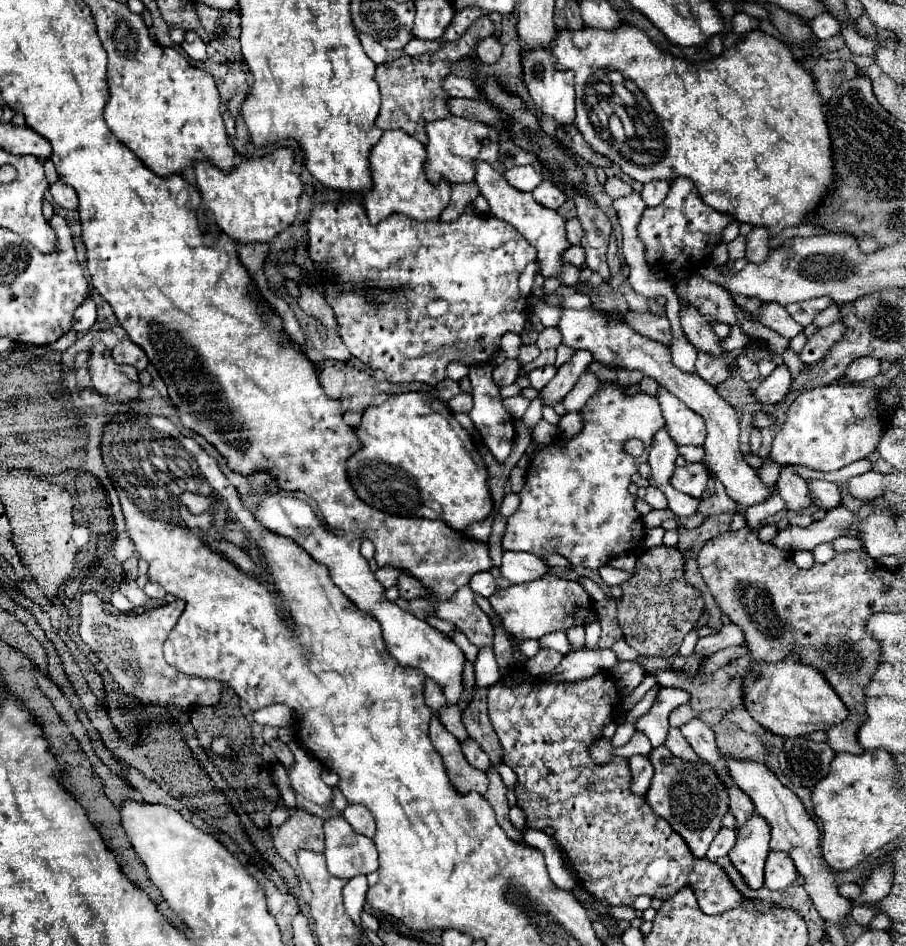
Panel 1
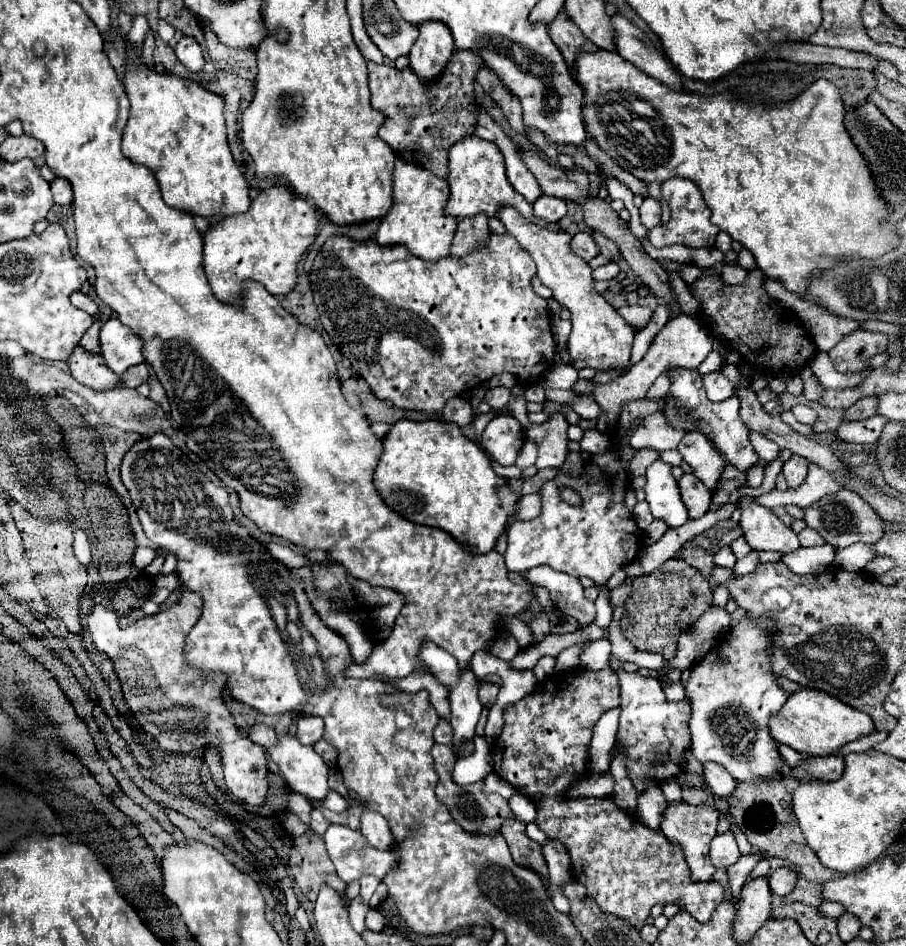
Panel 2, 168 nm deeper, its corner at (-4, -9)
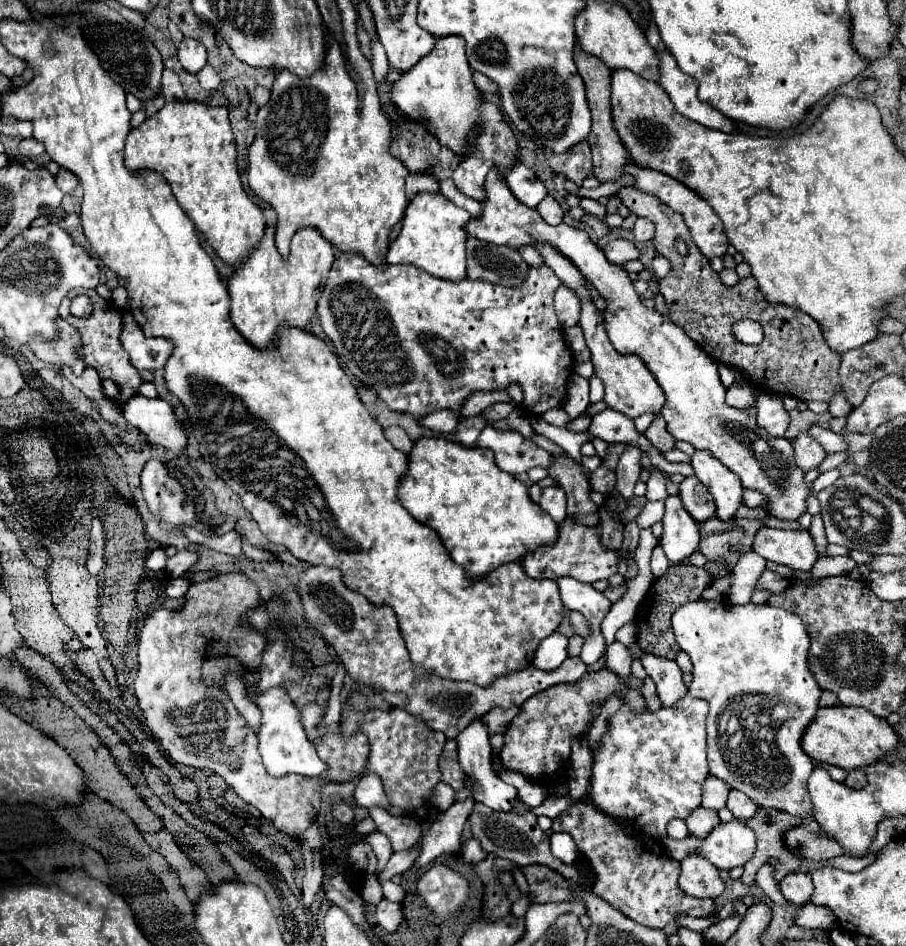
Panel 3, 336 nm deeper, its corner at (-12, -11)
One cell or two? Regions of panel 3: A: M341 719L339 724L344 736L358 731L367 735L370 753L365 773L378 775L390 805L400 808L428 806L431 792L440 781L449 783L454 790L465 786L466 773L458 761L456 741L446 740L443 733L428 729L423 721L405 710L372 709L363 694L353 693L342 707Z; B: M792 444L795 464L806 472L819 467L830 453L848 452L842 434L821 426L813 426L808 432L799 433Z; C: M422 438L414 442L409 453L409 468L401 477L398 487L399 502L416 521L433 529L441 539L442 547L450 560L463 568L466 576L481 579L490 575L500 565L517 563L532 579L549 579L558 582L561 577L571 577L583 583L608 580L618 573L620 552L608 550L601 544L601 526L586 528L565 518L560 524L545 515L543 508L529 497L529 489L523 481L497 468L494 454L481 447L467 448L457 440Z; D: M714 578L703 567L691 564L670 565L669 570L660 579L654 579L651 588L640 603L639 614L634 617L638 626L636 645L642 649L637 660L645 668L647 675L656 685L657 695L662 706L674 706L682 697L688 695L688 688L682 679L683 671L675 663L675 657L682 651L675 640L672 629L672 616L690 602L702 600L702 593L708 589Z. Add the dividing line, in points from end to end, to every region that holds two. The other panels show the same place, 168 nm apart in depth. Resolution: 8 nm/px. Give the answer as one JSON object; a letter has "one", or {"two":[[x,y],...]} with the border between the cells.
{"A":{"two":[[446,740],[437,761],[441,780]]},"B":{"two":[[807,432],[821,443],[822,449],[827,454]]},"C":{"two":[[559,524],[556,540],[552,544],[541,546],[535,551],[530,552],[520,563]]},"D":{"two":[[642,652],[651,652],[656,656],[674,660]]}}

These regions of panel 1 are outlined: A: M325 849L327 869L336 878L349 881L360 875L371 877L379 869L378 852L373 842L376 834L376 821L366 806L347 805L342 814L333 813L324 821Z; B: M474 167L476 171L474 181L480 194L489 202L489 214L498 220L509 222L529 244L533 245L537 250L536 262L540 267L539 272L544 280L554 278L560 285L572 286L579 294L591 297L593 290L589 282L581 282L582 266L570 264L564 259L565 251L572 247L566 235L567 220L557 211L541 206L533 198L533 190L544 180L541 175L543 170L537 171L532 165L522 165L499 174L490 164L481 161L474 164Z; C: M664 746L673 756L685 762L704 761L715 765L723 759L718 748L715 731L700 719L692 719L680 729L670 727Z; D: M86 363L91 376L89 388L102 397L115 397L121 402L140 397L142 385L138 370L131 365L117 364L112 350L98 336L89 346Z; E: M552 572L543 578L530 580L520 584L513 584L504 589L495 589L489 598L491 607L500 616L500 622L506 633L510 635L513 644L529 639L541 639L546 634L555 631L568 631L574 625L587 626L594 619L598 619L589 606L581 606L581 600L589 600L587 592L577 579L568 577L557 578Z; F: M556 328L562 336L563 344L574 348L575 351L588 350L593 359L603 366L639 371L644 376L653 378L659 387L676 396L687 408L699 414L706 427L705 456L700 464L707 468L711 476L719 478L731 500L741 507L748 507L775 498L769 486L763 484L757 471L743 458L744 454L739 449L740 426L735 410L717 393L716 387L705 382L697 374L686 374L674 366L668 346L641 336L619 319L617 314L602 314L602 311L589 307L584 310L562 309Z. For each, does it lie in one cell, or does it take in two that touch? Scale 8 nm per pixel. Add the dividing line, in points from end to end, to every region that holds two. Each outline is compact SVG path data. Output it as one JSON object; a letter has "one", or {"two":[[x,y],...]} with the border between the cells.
{"A":{"two":[[341,814],[358,833],[372,839]]},"B":{"two":[[504,174],[504,179],[511,185],[521,191],[531,193]]},"C":{"two":[[680,729],[680,733],[700,760]]},"D":"one","E":"one","F":"one"}

